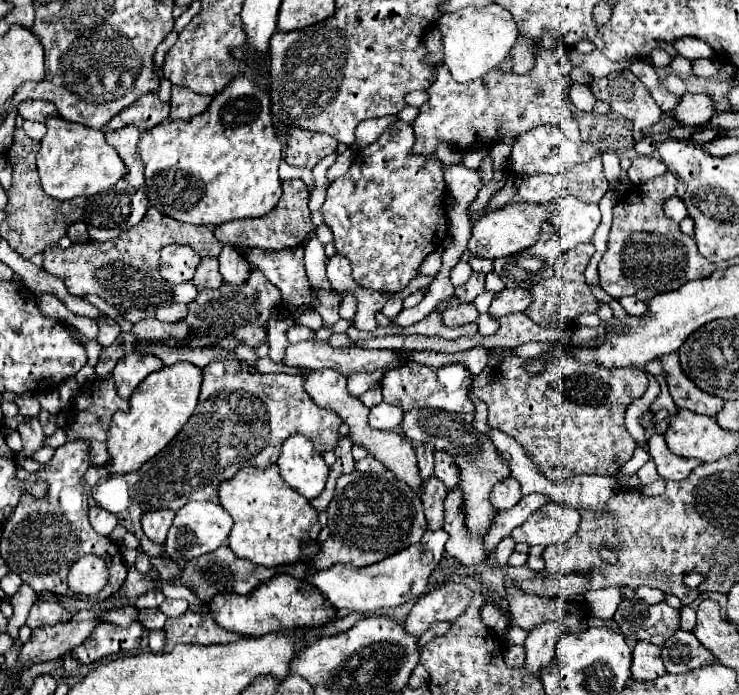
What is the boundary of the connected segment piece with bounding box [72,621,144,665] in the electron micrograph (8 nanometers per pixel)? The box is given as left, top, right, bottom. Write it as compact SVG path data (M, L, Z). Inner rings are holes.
M134 621L128 627L120 627L114 623L100 623L96 625L88 641L84 641L84 645L78 645L78 649L72 651L72 655L80 663L90 665L108 655L126 653L126 651L136 649L140 645L142 633L144 633L144 627L138 621Z

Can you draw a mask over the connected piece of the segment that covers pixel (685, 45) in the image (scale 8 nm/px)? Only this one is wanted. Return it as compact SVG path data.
M684 37L684 39L676 41L674 47L686 59L700 59L700 57L708 59L708 57L714 55L712 47L708 43L704 43L704 41L700 41L700 39L696 39L696 37Z

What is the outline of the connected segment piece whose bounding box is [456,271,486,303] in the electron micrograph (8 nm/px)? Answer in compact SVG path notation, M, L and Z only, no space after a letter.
M472 273L472 277L460 287L460 289L456 289L456 295L458 295L458 299L460 301L464 301L464 303L470 303L470 301L474 301L480 293L484 293L484 279L486 279L486 275L484 273Z

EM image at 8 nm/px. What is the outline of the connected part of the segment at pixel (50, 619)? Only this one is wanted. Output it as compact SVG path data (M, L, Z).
M36 601L34 607L30 609L30 615L28 615L28 627L36 629L40 625L58 625L58 623L66 623L68 619L70 617L66 615L66 611L58 603Z

